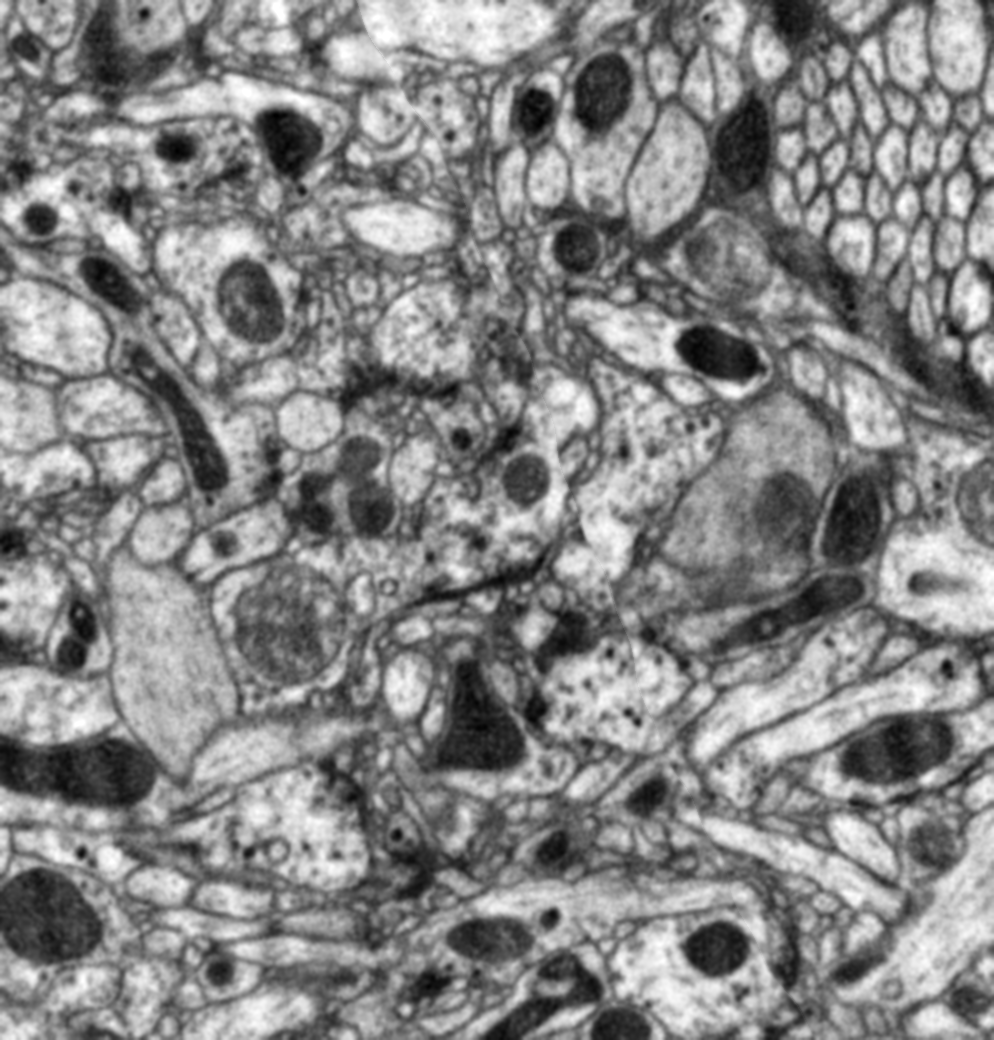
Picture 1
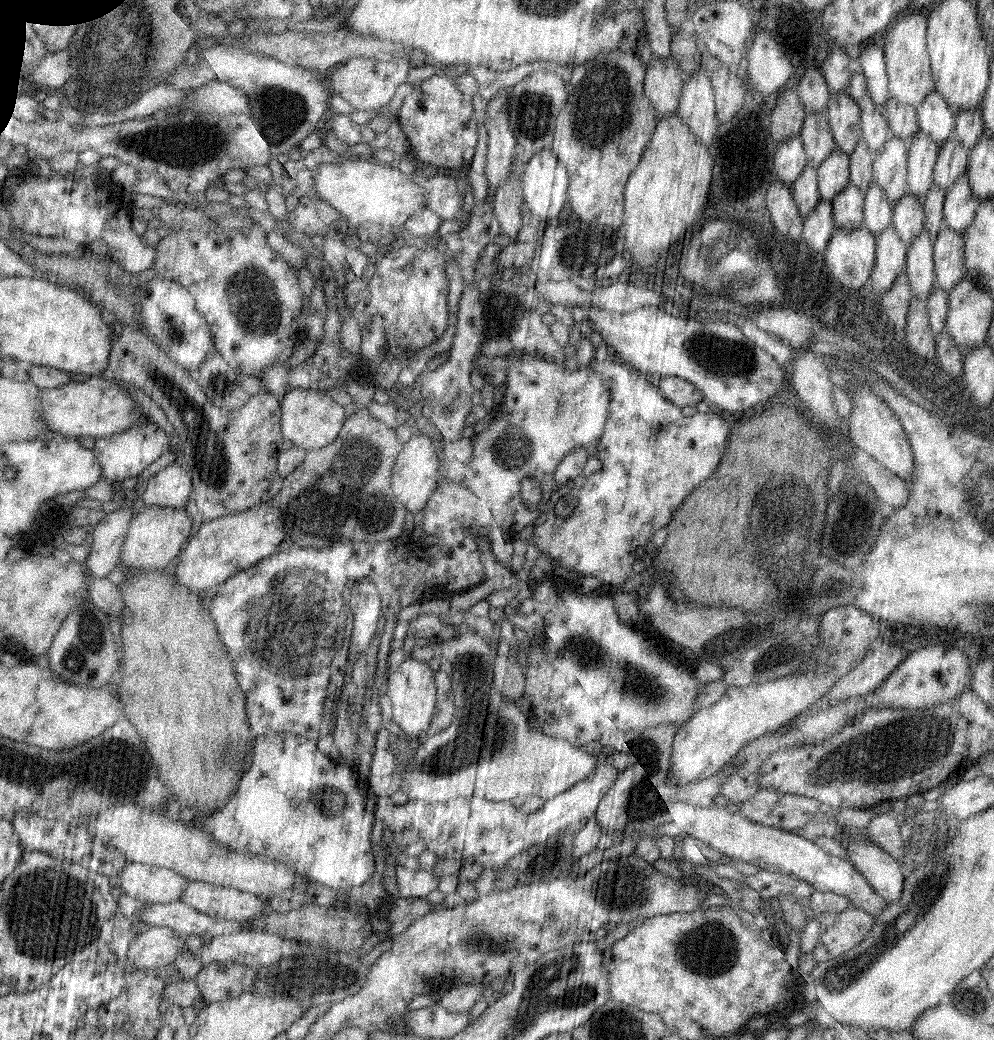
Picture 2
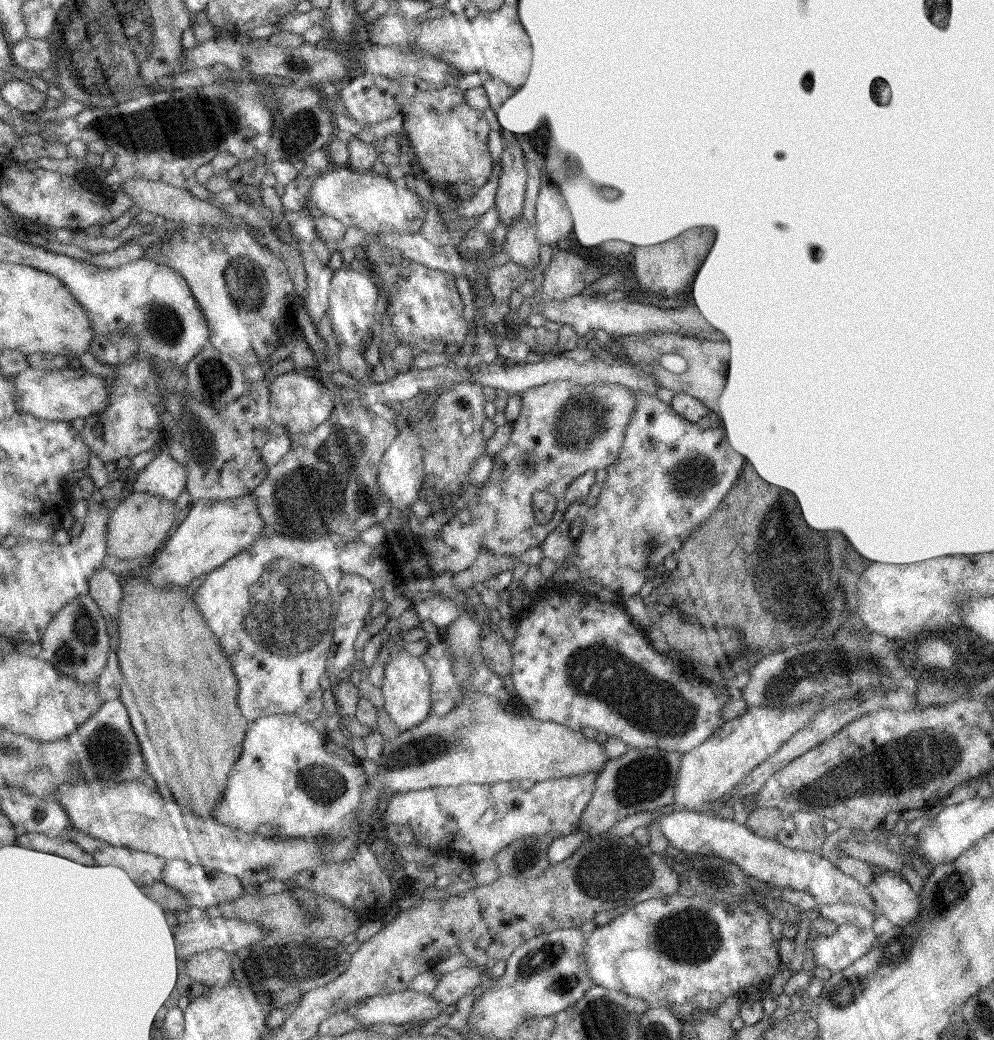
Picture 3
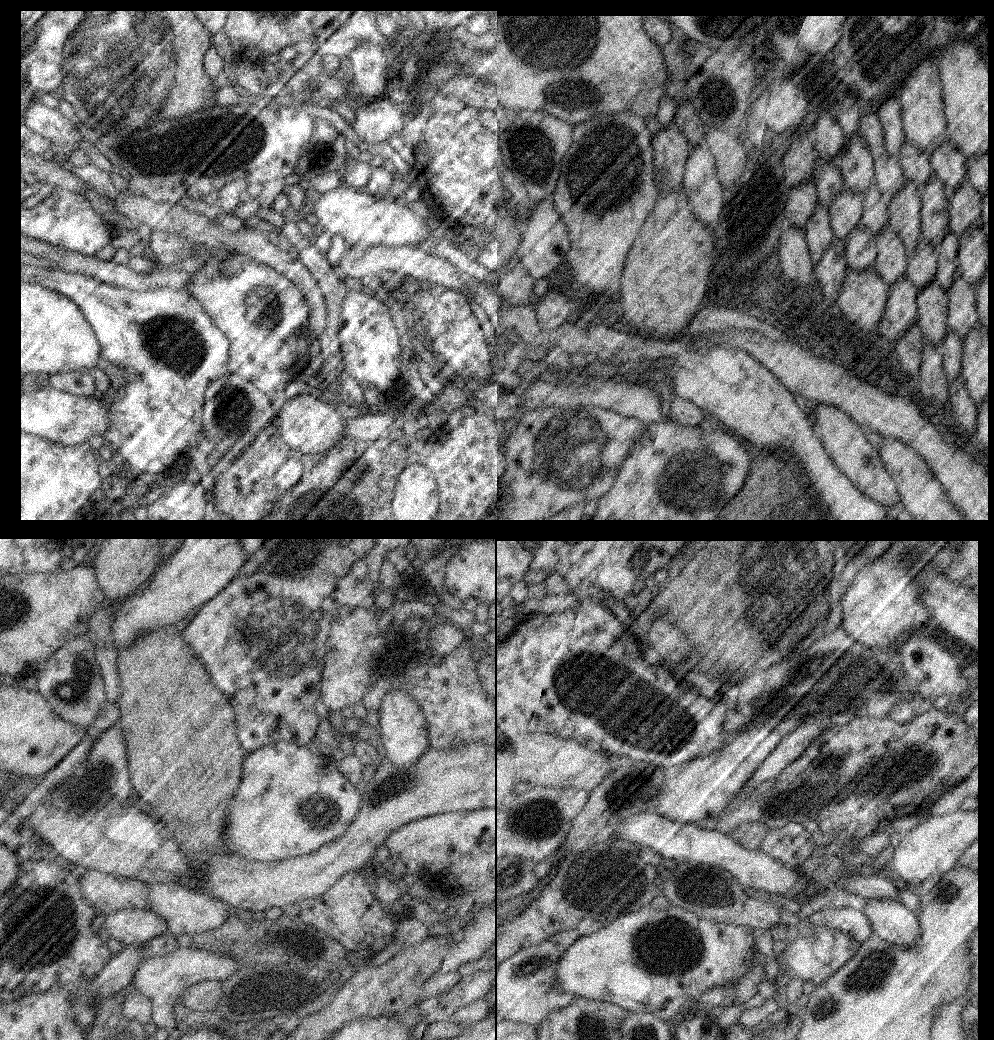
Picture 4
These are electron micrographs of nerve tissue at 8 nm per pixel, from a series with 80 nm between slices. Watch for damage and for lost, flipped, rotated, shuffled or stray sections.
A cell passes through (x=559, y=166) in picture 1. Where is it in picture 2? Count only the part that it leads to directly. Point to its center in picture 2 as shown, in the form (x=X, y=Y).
(x=545, y=181)

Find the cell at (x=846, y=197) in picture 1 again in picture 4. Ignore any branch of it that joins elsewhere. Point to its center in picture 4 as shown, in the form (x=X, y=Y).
(x=860, y=246)

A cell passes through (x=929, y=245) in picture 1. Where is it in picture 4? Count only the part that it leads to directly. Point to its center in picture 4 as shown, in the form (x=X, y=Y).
(x=932, y=302)

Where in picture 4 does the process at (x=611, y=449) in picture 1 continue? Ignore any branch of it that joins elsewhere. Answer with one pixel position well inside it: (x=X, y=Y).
(x=674, y=479)

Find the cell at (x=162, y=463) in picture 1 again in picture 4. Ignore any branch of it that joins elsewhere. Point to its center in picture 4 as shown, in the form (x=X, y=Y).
(x=186, y=505)

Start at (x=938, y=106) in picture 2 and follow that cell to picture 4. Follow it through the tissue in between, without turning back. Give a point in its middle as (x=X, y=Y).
(x=948, y=164)

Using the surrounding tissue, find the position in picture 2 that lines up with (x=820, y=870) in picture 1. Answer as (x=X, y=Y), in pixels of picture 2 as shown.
(x=817, y=870)

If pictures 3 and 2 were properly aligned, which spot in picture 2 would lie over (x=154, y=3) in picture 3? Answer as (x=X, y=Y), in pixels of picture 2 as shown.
(x=164, y=19)

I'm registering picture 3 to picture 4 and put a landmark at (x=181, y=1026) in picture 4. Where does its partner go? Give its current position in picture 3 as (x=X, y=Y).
(x=188, y=997)

